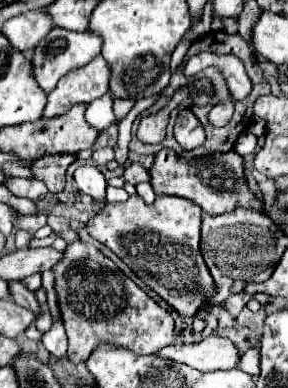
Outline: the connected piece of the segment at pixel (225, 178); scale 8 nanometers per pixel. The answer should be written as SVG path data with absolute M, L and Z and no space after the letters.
M163 148L155 156L155 164L151 168L151 186L157 194L187 198L187 200L199 204L209 214L223 214L223 212L235 210L237 206L265 212L263 202L247 186L247 180L243 174L243 158L235 150L225 152L225 154L207 156L207 162L205 162L205 158L187 162L183 158L177 158L173 150Z

